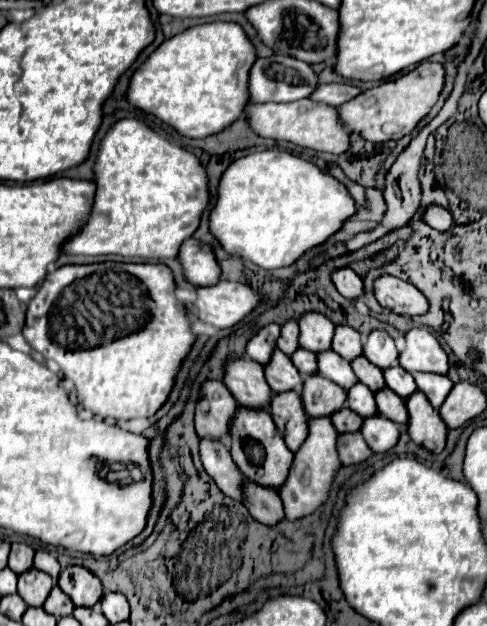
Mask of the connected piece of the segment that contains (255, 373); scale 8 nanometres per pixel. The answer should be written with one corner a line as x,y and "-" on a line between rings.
248,358
224,360
224,386
232,392
238,404
250,408
268,408
272,390
264,380
260,364

